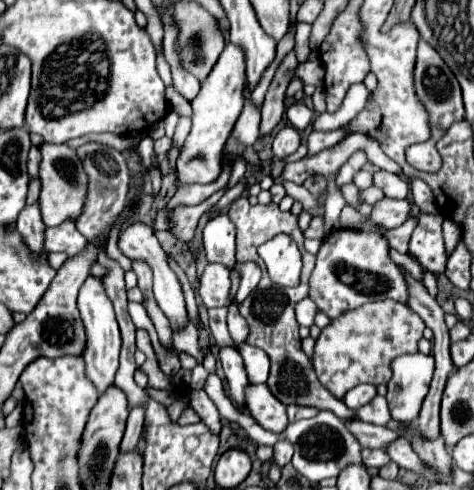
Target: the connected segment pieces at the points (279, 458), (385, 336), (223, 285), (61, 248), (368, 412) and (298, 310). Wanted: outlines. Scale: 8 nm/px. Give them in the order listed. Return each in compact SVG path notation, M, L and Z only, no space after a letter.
M281 440L281 442L277 442L277 444L273 446L273 462L275 462L279 468L283 468L285 464L289 464L289 462L291 462L291 456L293 456L291 442Z
M395 300L363 304L355 310L347 310L321 330L311 362L319 382L341 400L357 384L387 384L391 380L391 362L397 356L415 354L423 330L425 322L407 304Z
M211 262L199 278L199 296L207 308L229 306L227 292L231 288L231 270L223 264Z
M63 222L53 230L53 234L47 234L47 252L65 252L67 256L77 256L87 248L87 238L77 232L75 222Z
M375 396L367 406L363 406L357 412L359 420L369 422L369 424L379 424L379 426L387 426L391 416L389 416L389 408L387 408L387 400L383 396Z
M309 297L298 302L295 306L295 315L298 324L310 328L314 324L317 310L317 305Z

